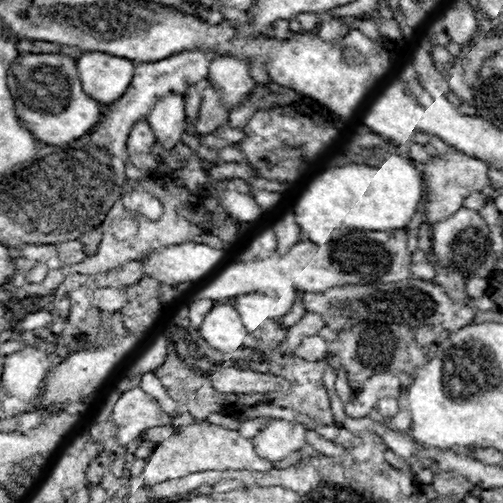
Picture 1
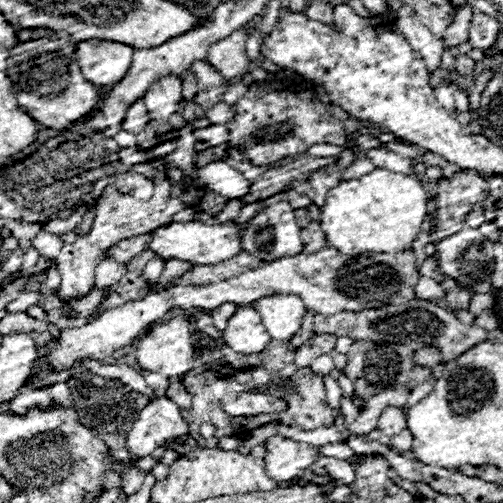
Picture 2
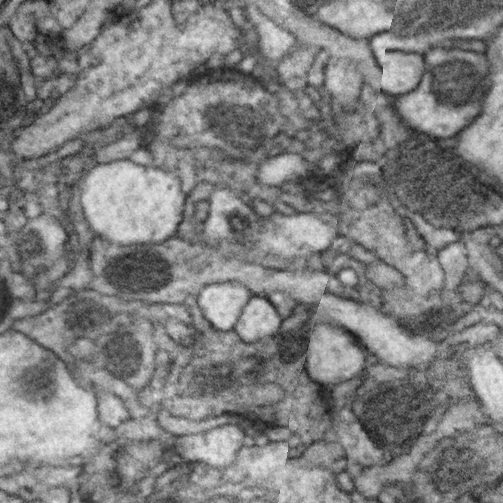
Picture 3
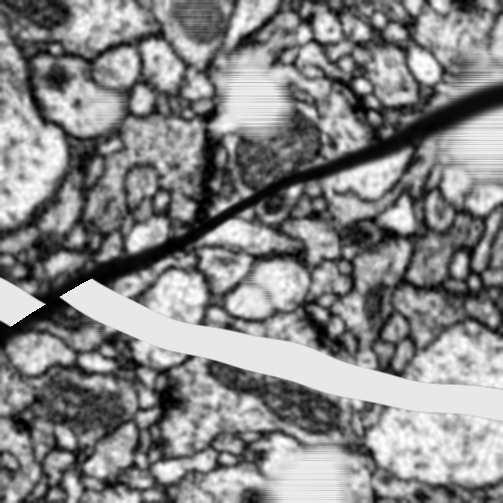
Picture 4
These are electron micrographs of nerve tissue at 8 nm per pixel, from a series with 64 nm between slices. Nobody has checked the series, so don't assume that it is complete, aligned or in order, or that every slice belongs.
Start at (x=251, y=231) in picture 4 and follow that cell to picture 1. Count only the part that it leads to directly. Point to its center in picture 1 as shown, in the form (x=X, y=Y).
(x=168, y=265)

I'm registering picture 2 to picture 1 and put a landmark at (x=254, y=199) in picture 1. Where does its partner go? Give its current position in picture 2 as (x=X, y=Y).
(x=242, y=175)

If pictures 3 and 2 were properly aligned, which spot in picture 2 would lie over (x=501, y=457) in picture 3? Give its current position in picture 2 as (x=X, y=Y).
(x=0, y=447)

